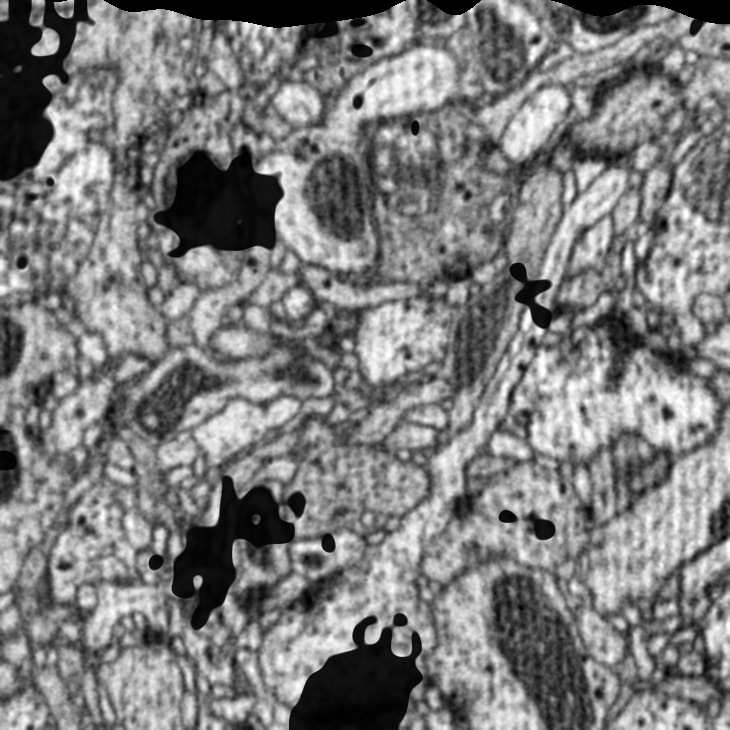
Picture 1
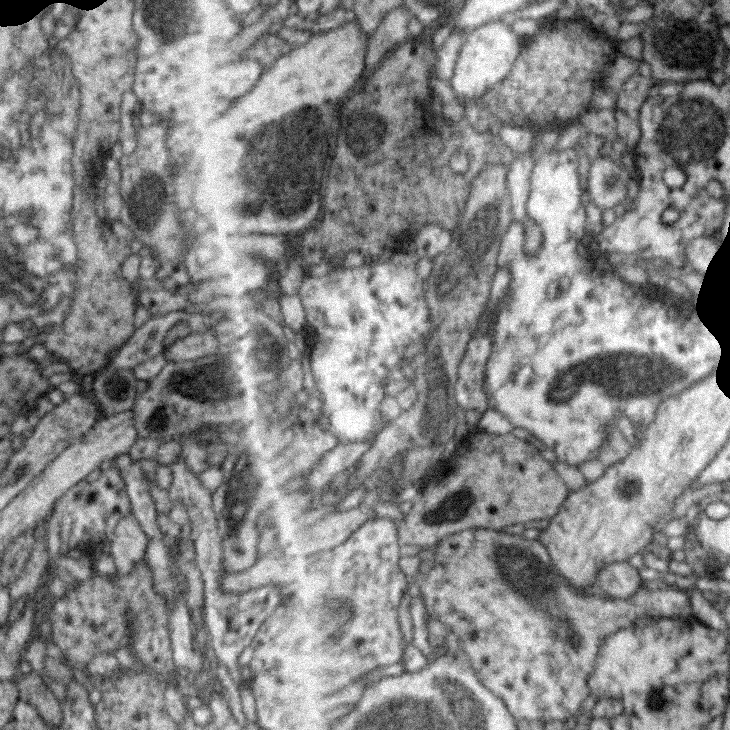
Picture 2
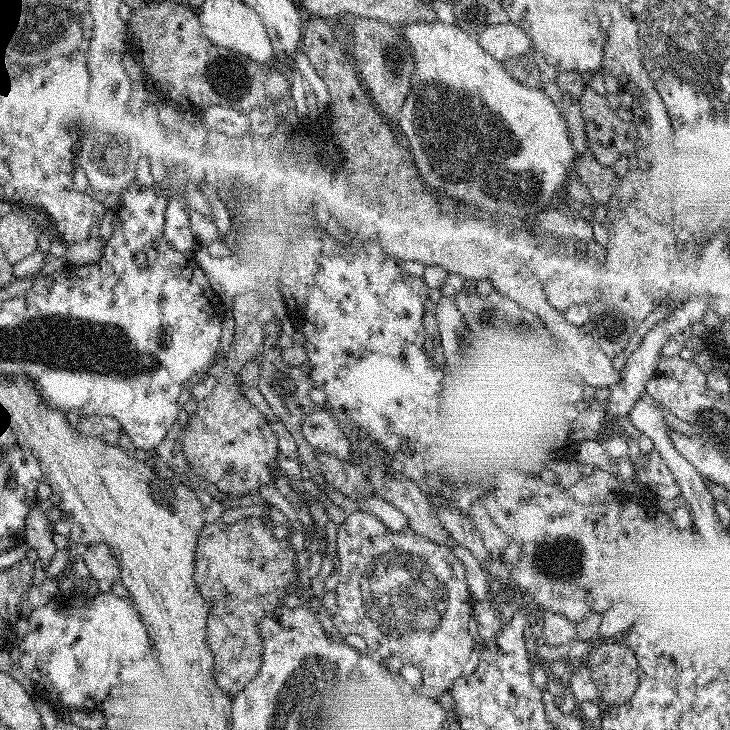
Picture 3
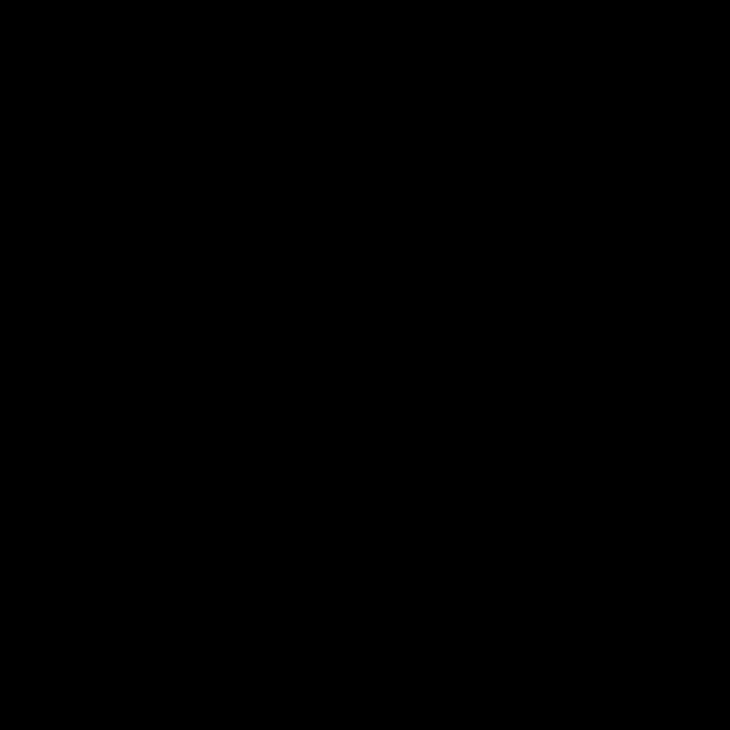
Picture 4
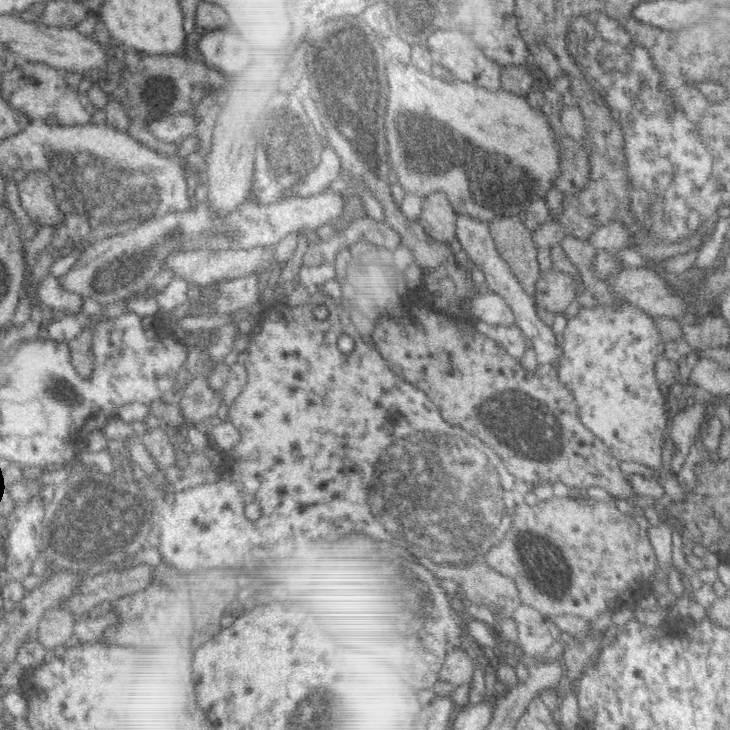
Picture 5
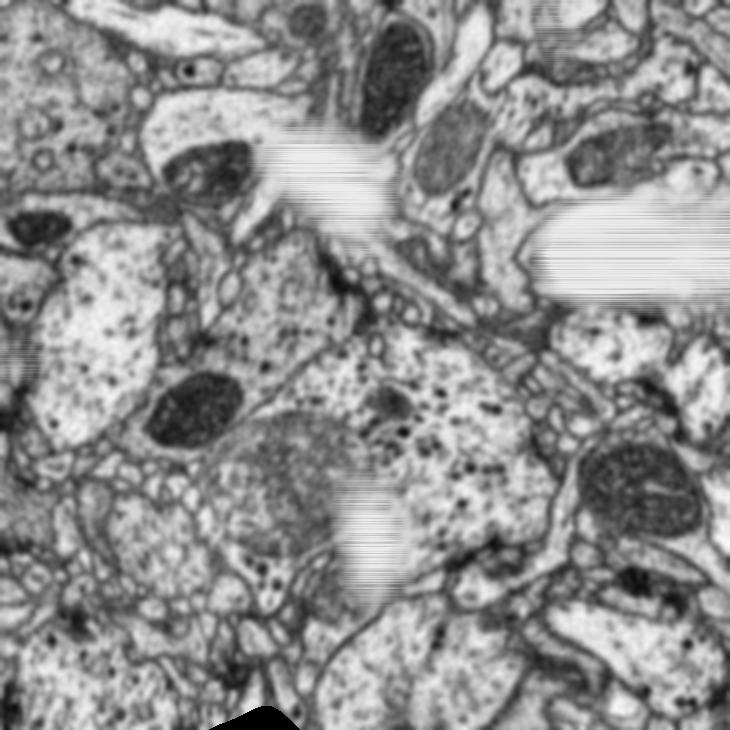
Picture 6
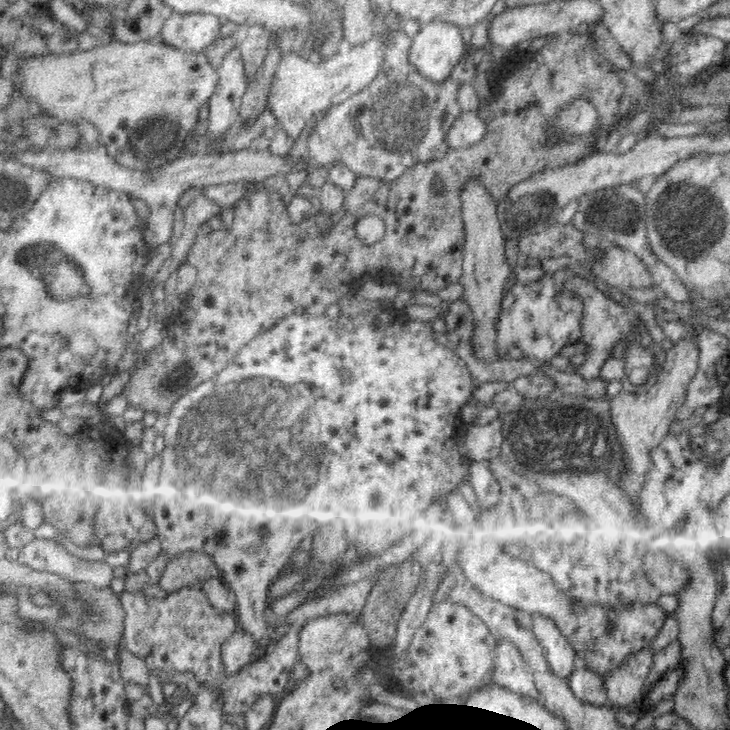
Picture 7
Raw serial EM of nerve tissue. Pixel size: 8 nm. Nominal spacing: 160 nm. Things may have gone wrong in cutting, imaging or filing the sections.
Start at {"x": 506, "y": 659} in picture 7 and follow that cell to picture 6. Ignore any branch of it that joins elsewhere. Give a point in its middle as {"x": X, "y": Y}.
{"x": 577, "y": 721}

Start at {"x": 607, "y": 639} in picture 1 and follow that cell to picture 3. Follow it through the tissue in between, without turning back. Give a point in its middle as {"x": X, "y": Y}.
{"x": 99, "y": 562}

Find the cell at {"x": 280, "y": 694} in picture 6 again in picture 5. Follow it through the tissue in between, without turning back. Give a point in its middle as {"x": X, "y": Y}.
{"x": 432, "y": 721}

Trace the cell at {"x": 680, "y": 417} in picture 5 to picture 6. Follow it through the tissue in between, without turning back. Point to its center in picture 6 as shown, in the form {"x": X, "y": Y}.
{"x": 56, "y": 467}

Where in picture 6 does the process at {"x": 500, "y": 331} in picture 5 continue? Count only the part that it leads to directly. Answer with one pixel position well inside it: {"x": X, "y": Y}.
{"x": 216, "y": 263}

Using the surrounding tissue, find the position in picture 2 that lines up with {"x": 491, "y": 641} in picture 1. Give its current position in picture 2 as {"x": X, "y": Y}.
{"x": 468, "y": 583}

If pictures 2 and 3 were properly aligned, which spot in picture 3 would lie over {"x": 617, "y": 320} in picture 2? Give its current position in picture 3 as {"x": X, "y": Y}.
{"x": 103, "y": 291}

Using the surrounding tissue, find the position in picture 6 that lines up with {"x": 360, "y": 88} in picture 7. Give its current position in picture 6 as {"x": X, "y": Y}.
{"x": 421, "y": 124}

